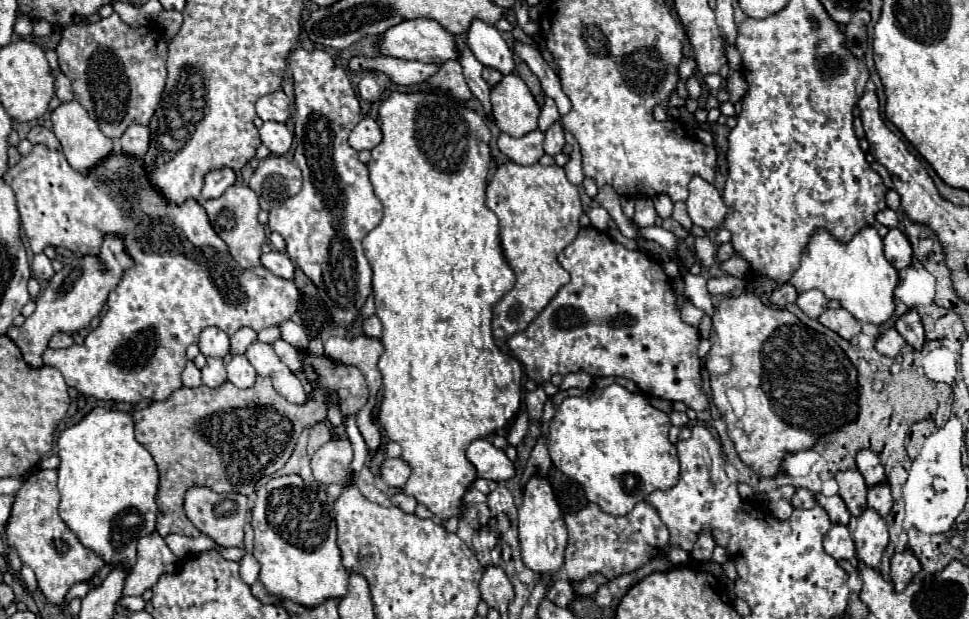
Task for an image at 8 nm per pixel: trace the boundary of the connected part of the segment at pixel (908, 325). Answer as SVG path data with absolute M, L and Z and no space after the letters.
M909 308L897 322L895 322L895 330L907 340L907 344L911 344L915 350L921 350L923 342L925 342L925 334L923 334L923 324L919 314L915 312L915 308Z

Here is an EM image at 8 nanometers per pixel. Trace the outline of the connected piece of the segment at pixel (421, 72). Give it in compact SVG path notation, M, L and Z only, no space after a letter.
M379 56L379 58L351 58L349 68L359 72L363 68L367 70L379 70L383 74L387 74L395 84L419 84L429 80L439 66L431 64L431 62L417 62L417 60L399 60L399 58L387 58L387 56Z

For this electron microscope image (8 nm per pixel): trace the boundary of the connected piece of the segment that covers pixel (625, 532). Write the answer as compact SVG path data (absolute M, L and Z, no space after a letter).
M639 502L625 516L611 516L597 504L589 504L577 514L565 514L569 542L565 548L565 572L569 580L583 580L589 574L605 574L609 580L629 574L669 546L669 530L649 502Z

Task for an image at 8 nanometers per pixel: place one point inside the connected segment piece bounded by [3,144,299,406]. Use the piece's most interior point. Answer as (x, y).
(170, 295)

